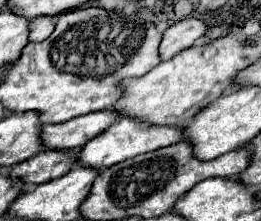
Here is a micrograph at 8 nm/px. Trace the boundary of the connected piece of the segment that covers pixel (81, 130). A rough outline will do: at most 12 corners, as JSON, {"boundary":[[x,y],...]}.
{"boundary":[[118,111],[86,113],[44,125],[46,149],[82,149],[106,131]]}

